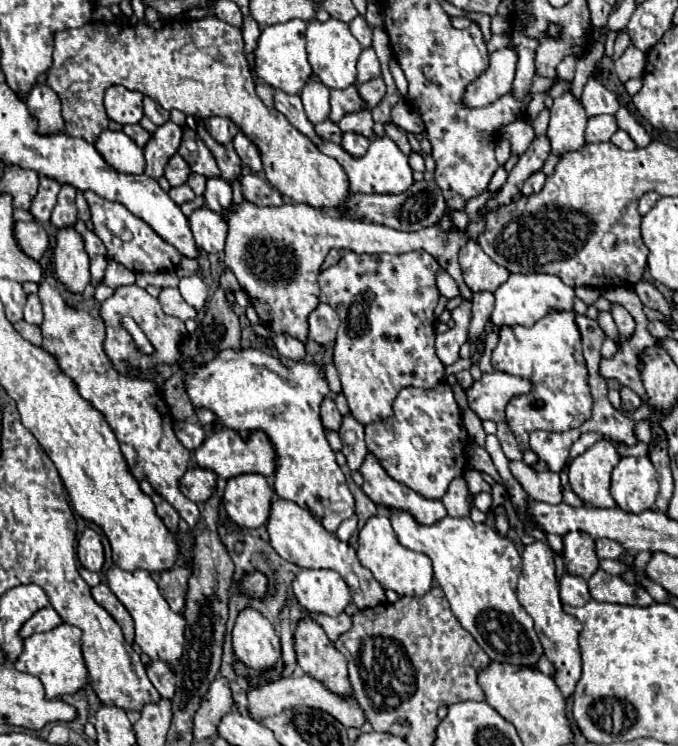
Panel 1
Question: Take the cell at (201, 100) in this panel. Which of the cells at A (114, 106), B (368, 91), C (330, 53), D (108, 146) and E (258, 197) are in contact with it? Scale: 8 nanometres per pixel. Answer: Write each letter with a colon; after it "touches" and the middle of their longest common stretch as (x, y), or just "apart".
A: touches (123, 86)
B: apart
C: apart
D: touches (99, 135)
E: touches (272, 186)

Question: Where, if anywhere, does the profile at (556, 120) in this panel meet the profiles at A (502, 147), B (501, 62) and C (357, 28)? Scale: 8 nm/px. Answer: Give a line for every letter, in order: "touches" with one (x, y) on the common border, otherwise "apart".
A: apart
B: apart
C: apart

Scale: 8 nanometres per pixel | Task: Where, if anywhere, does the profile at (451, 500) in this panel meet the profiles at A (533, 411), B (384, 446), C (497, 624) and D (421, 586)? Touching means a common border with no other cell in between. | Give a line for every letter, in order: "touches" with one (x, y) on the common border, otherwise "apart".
A: apart
B: touches (449, 485)
C: touches (456, 517)
D: apart

